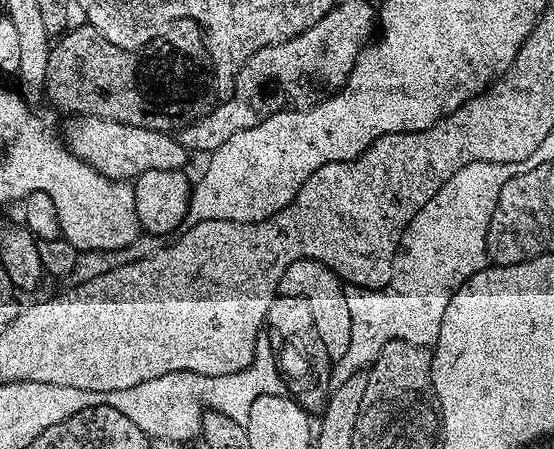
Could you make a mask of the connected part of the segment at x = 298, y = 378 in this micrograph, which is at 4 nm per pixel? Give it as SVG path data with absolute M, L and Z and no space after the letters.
M278 294L265 318L264 330L285 379L286 392L308 413L324 411L331 390L331 360L323 337L319 337L319 328L311 318L311 305L300 296Z

